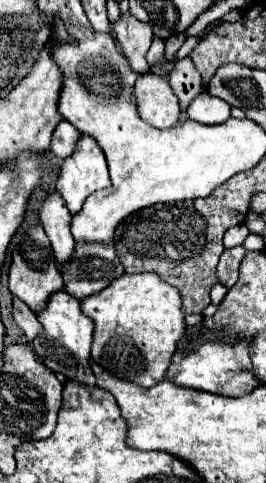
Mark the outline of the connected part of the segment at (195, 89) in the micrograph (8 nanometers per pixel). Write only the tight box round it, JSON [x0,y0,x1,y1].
[169,58,203,122]

